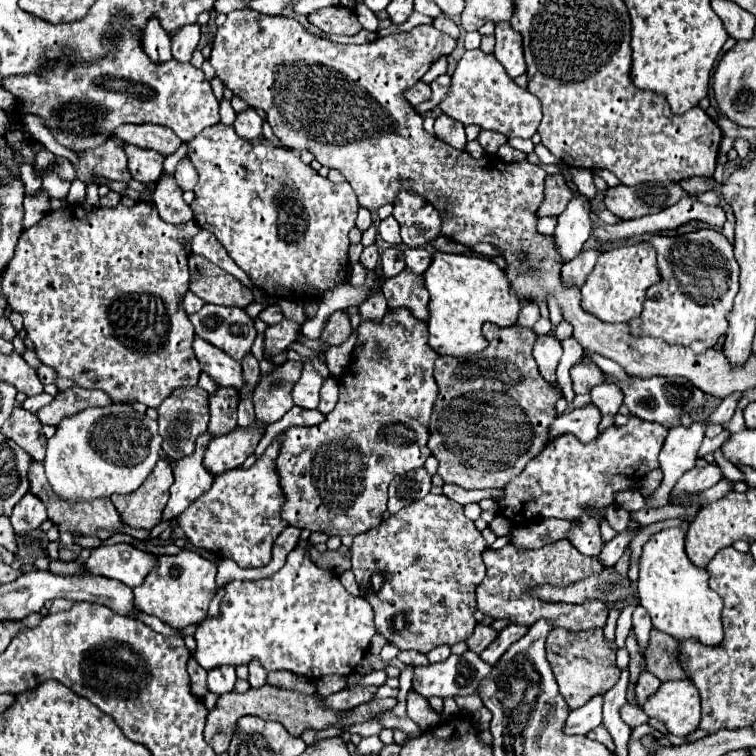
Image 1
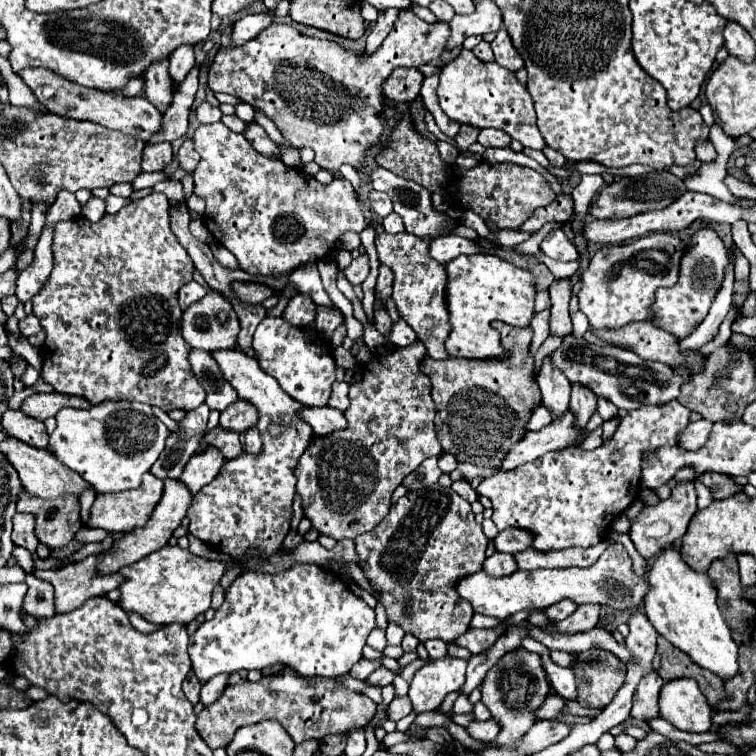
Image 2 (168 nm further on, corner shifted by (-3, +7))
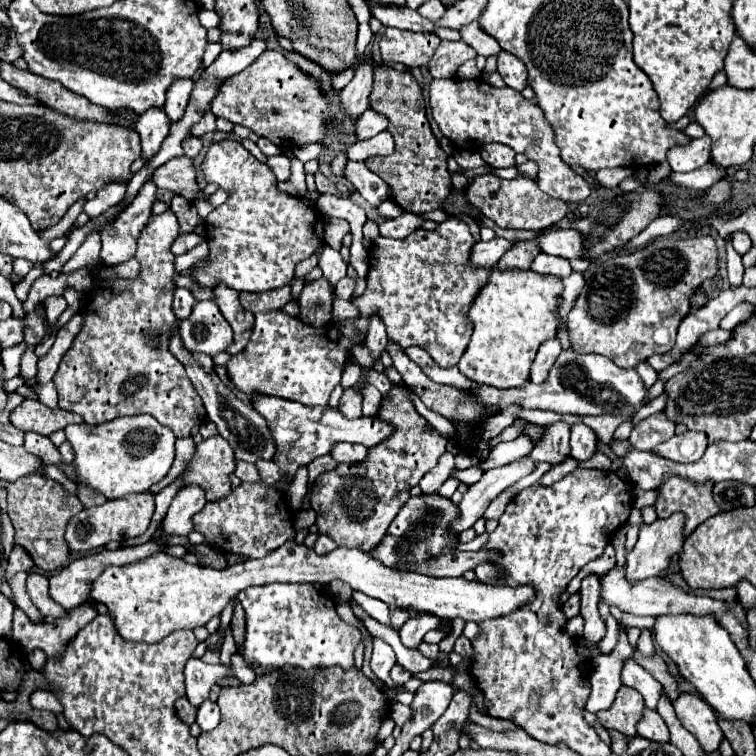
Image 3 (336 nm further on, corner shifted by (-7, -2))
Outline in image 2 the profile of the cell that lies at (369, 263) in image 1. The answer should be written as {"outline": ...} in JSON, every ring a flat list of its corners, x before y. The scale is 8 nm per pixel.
{"outline":[[360,255,358,259,352,259,352,263,344,269,344,275,352,285,360,285,368,277,368,271,368,255]]}

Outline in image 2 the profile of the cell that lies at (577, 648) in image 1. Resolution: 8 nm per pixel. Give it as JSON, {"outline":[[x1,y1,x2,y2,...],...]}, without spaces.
{"outline":[[600,649,582,653,572,671,578,685,578,703,592,709,608,707,616,691,626,681,626,665,620,665,612,653,604,653]]}

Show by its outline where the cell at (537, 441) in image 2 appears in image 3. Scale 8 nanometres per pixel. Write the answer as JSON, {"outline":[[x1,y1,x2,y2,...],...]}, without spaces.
{"outline":[[526,456,522,460,516,460,516,462,506,464,506,466,498,466,498,468,484,472,482,478,476,484,468,486,468,490,464,492,464,498,458,504,462,518,452,524,452,530,460,532,466,528,472,528,474,522,480,516,484,516,488,504,502,490,506,490,508,486,514,486,520,478,532,474,532,470,536,470,536,462,530,456]]}

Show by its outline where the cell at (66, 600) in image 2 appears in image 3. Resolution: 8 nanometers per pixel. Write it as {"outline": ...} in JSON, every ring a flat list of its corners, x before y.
{"outline":[[88,600,82,606,76,606,72,610,66,610,64,616,56,618,56,622,48,624,32,624,30,618,26,618,26,614,16,608,14,610,14,642,20,650,24,650,24,644,38,644,38,648,42,648,46,652,46,656,54,656,60,654,62,646,66,642,70,642,74,638,74,634,78,634,80,628,84,628,94,616,96,616,96,606,92,600]]}

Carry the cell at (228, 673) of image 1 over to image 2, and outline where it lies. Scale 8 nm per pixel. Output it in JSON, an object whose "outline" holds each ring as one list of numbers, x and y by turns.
{"outline":[[216,675,212,681,208,681,208,683,202,685,200,703,202,703,204,707,210,707,210,705,220,697,220,693,222,693,224,687,226,687,226,679,228,679,228,675]]}

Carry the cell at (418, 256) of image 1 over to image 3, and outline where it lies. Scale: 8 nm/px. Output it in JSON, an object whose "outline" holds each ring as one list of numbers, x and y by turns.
{"outline":[[494,238,492,242,476,242,472,246,472,256,468,258,472,266,476,268,494,268,496,262,502,258,502,254,512,246,514,242,504,238]]}

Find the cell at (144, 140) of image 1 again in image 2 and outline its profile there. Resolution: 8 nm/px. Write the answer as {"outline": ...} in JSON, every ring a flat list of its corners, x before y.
{"outline":[[42,67,20,69,18,77,22,77,22,81,28,85,28,89,34,93,34,97,50,113,56,113,60,117,68,117,68,119,76,119,76,121,92,121,92,123,104,125,106,129,114,129,114,131,128,133,132,137,140,137,142,141,148,141,160,129,162,113,152,109,152,105,148,101,144,101,142,97,124,97,124,95,116,95,116,93,88,89,88,87,68,81,68,79,60,77,58,73,54,73,50,69,42,69]]}

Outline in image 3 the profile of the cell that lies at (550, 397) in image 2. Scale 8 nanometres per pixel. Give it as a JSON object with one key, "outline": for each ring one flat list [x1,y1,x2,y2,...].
{"outline":[[564,420,554,422,548,426,548,434,544,434,544,442,540,442,540,446,534,446,530,456,536,462,558,464,570,454,568,440,570,440,570,424]]}

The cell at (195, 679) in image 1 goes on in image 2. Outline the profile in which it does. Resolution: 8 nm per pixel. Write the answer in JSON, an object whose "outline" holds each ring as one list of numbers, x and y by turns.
{"outline":[[188,673,188,677,184,679,184,683,182,683,182,691,184,691,184,695,186,695,186,699,192,703,192,705,196,705,198,701,200,701,200,681,196,681,196,675,194,673]]}

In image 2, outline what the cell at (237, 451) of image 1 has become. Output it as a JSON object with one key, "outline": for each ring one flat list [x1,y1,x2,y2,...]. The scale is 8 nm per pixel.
{"outline":[[208,447,204,453,194,455,186,463,186,467,180,475,180,483,184,483,186,489,194,495,216,477,216,473,220,471,220,465,224,465,224,463,226,463,224,457,220,457,220,453,216,453,216,449]]}

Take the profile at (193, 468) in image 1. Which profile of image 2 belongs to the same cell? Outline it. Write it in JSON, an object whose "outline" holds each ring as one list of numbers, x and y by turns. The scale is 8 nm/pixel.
{"outline":[[166,479,164,481,164,491,162,491,162,499,158,501,158,505,154,507,152,515,148,517,148,521,142,527,136,527,132,531,126,531,126,535,122,539,116,539,114,545,108,551,102,551,102,559,96,565,98,575,108,575,108,573,116,573,120,567,124,565,132,565,136,561,140,561,142,557,146,557,148,553,162,549,168,539,172,537,174,529,180,525,180,521,186,517,188,505,192,503,192,495,184,489,184,485,180,485,180,481,176,479]]}

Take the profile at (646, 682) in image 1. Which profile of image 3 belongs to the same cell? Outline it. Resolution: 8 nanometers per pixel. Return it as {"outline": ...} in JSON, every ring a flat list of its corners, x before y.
{"outline":[[648,706,644,708,644,714,640,722,636,724,636,730,638,730,638,736,654,740,654,742,668,742,670,738,662,716,656,710,648,710]]}

